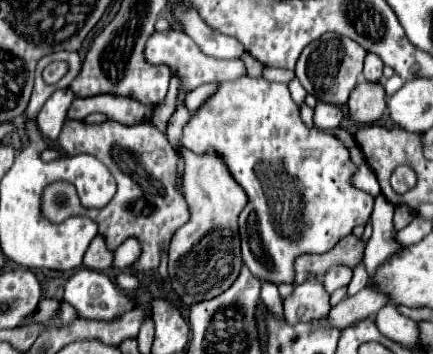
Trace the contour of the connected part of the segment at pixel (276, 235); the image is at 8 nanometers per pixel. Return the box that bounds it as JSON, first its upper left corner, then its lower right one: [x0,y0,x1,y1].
[182,77,374,285]

